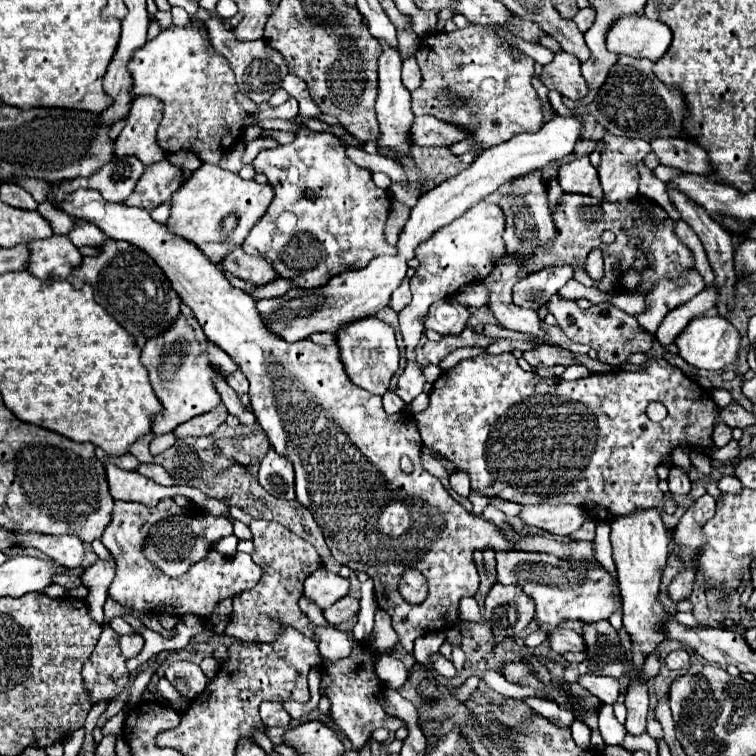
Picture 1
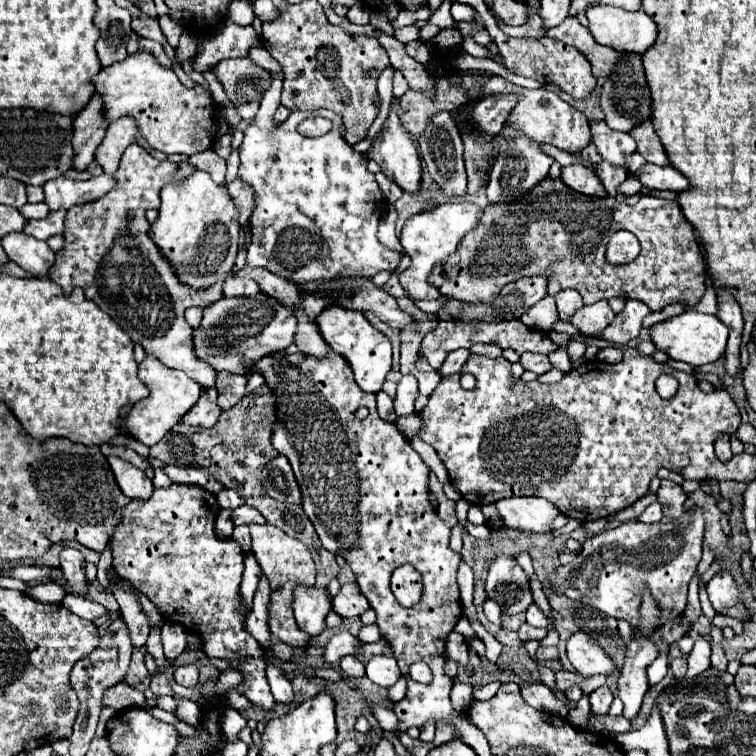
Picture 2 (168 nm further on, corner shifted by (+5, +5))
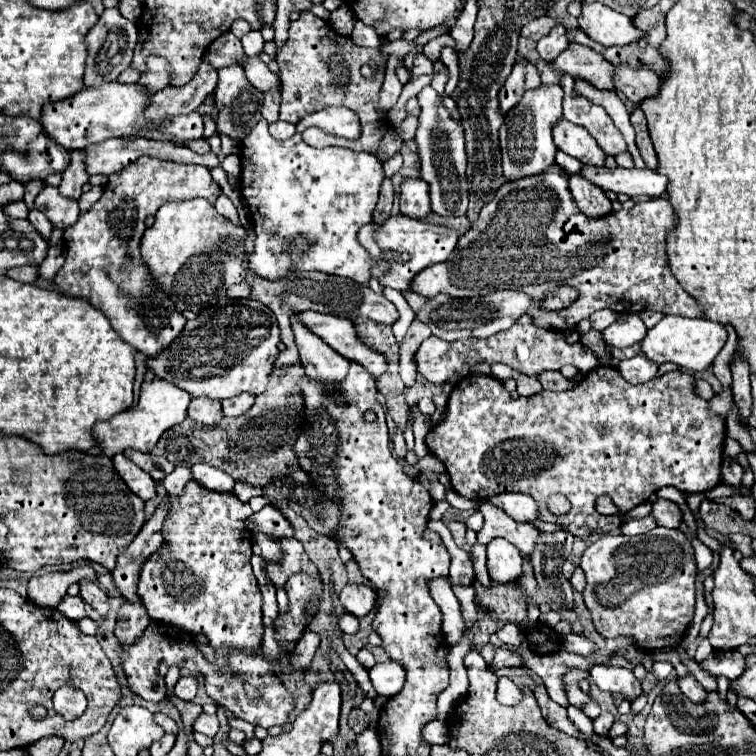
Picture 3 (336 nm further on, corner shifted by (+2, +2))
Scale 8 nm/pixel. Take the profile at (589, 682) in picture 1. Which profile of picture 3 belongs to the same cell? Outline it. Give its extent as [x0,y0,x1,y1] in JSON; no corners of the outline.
[593,712,615,736]

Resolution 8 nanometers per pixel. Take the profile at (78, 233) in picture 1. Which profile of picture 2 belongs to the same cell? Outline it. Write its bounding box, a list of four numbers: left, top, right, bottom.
[24,209,66,239]

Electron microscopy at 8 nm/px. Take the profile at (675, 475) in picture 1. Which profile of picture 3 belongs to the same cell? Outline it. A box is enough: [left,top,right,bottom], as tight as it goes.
[653,500,683,528]

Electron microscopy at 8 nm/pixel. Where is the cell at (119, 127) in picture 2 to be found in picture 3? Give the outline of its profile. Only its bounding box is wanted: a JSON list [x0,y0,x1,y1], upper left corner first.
[85,138,219,176]

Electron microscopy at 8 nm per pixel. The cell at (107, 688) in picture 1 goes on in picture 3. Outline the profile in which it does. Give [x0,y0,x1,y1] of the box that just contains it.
[115,602,151,646]

